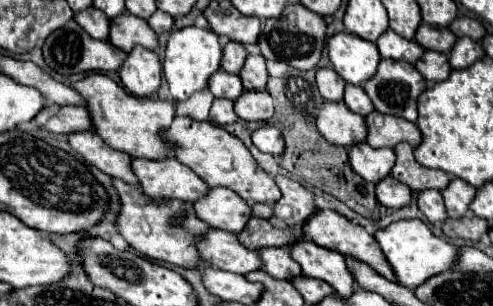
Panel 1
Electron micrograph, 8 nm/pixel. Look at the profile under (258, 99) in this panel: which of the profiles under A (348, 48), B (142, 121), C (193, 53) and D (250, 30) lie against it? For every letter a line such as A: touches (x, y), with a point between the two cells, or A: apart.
A: apart
B: apart
C: apart
D: apart

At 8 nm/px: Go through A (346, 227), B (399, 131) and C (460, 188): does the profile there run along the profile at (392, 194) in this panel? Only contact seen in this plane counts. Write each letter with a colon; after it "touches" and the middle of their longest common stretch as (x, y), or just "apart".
A: apart
B: apart
C: apart

